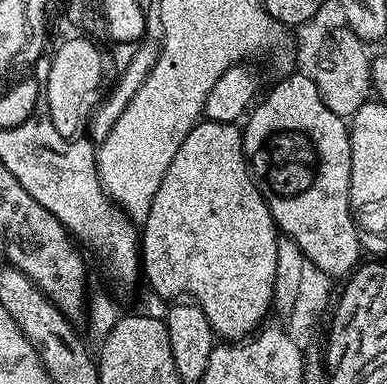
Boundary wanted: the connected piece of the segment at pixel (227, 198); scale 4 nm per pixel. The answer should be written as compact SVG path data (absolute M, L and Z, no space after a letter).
M202 119L194 125L193 130L179 143L179 151L175 151L175 159L171 159L171 167L167 167L167 175L159 183L159 191L155 191L155 199L151 199L151 211L147 211L147 219L139 233L141 247L141 260L143 262L144 280L149 280L149 285L161 297L169 299L188 299L197 305L207 315L214 334L221 339L240 339L252 334L270 316L273 303L273 288L275 287L276 243L279 230L273 221L271 211L257 190L257 183L249 171L249 163L245 160L245 139L242 130L233 123L219 123Z

